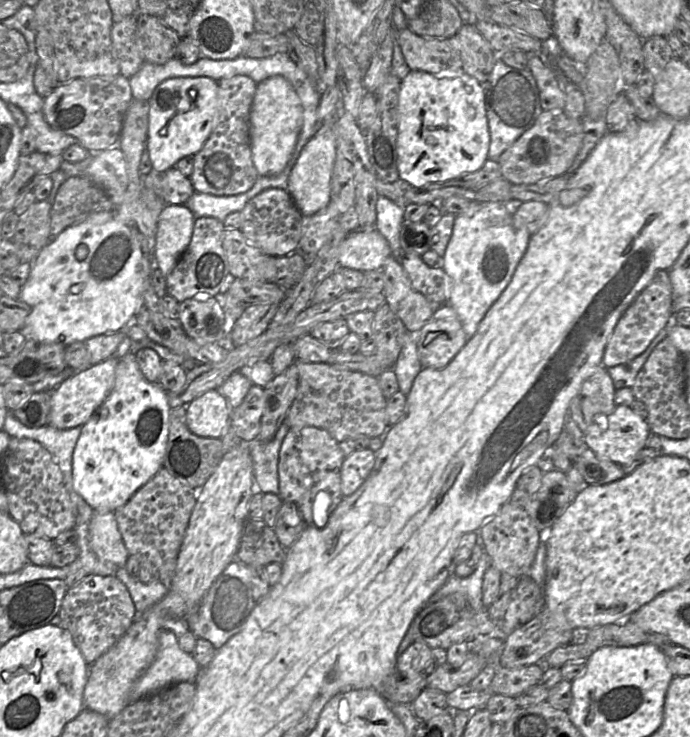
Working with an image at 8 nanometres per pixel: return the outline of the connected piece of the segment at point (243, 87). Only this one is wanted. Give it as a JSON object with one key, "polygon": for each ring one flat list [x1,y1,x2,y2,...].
{"polygon":[[244,75,218,80,219,123,212,131,202,149,194,155,194,168,189,177,195,192,215,196,238,195,248,191,259,176,252,161,249,116,257,83]]}

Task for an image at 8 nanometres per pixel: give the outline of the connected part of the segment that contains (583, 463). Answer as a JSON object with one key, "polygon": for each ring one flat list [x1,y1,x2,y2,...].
{"polygon":[[566,420,562,433,548,451,550,452,554,470,560,470,566,474,572,466,576,466,588,486,609,484,625,476,625,472,620,465,595,454,586,446,584,439,576,440,576,438,573,438,566,429]]}

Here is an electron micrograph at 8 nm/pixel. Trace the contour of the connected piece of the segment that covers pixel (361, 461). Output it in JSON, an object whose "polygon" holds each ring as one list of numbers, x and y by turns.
{"polygon":[[370,448,355,450,345,457,340,470,342,495,352,495,367,479,375,464,375,452]]}

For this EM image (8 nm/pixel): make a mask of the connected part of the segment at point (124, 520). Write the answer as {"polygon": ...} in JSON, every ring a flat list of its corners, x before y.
{"polygon":[[167,469,158,472,130,499,114,511,115,519,129,555,148,559,158,570,159,580,169,585,176,570,178,553,197,499,196,488,175,478]]}

